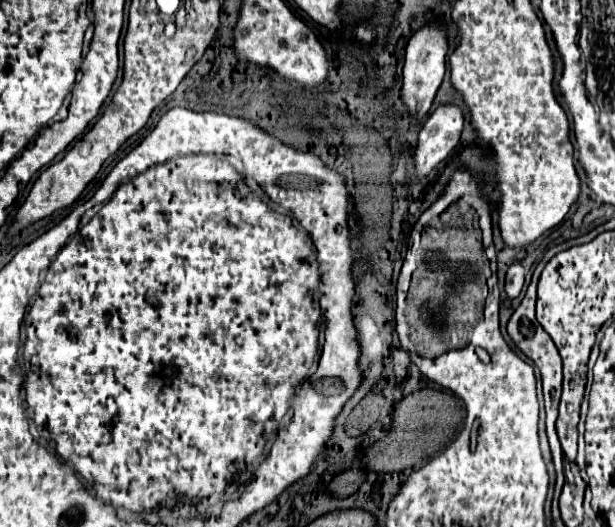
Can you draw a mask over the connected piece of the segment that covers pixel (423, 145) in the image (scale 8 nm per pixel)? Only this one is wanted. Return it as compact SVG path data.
M439 106L423 124L415 148L415 178L425 178L457 146L463 130L459 106Z

